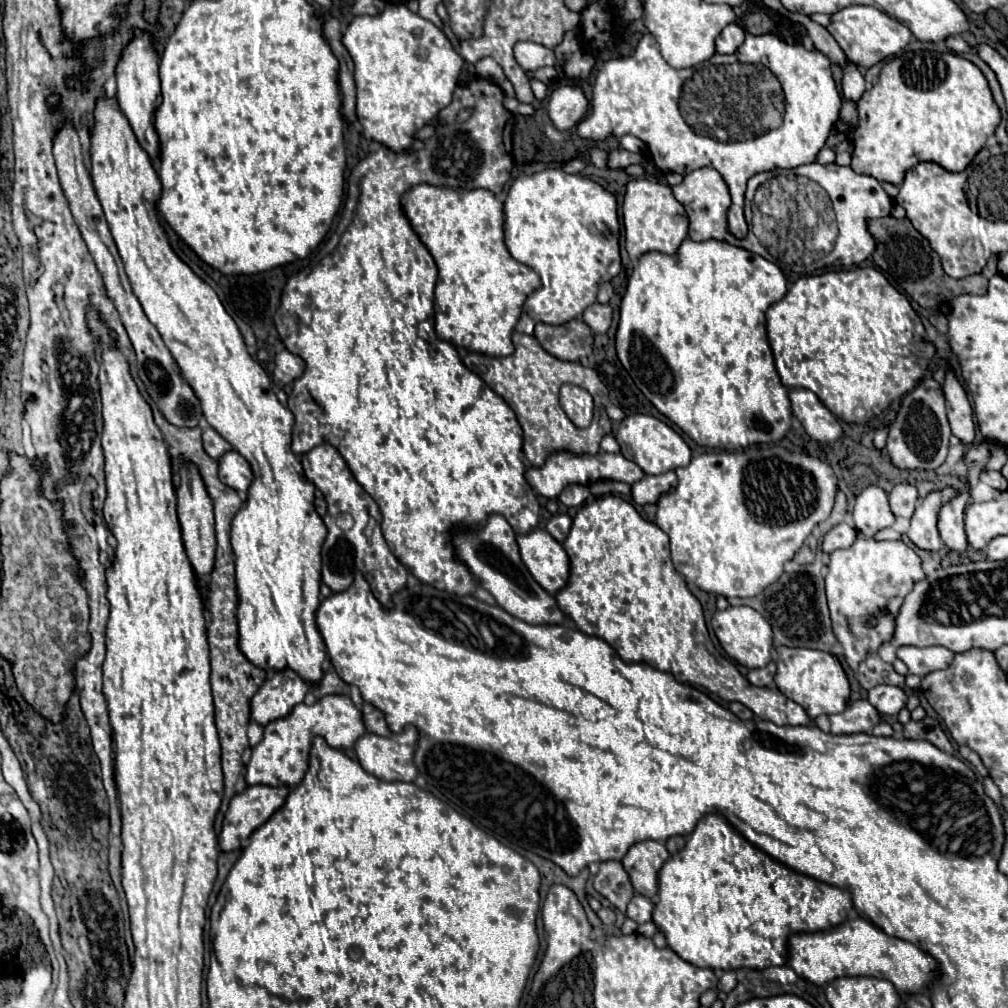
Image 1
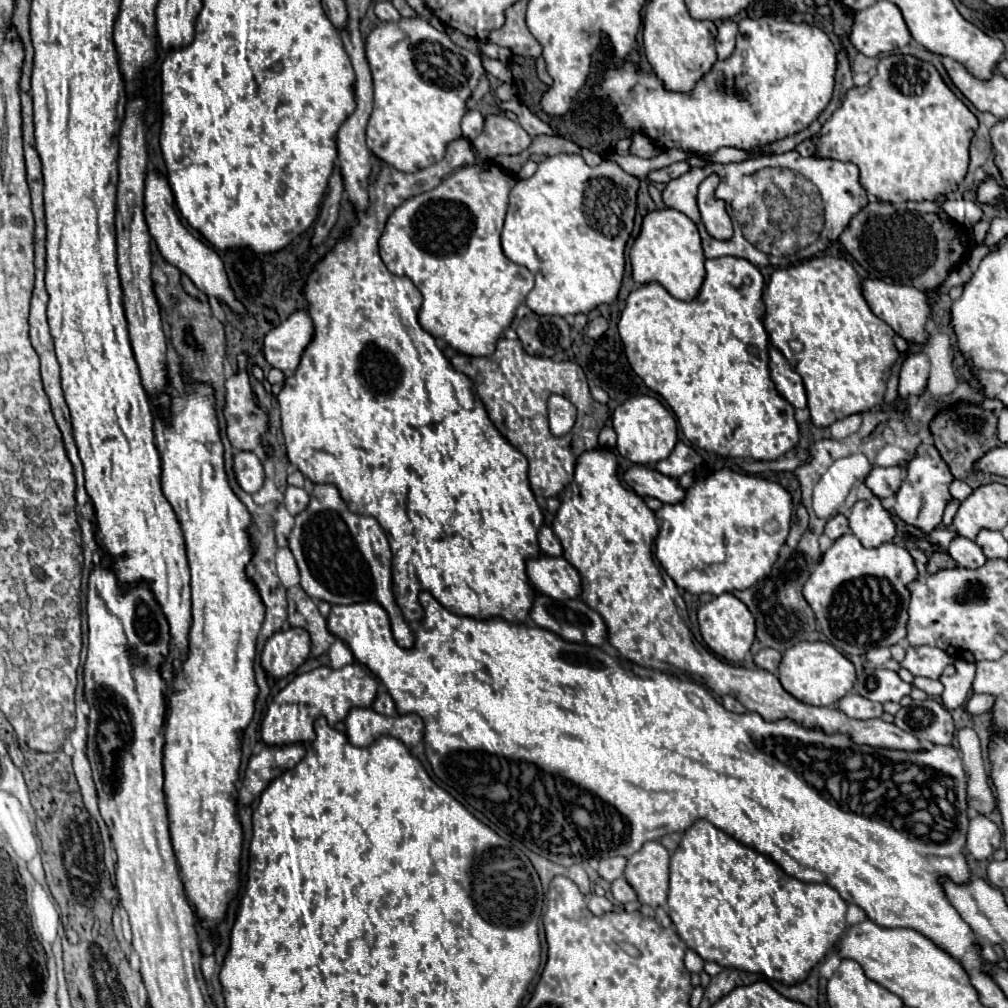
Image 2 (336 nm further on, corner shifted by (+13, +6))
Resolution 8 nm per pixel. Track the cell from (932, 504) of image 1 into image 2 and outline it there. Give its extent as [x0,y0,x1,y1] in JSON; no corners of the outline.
[894,444,954,534]

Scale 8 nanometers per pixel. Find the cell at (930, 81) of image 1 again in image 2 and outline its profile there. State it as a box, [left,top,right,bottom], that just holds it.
[812,54,978,202]

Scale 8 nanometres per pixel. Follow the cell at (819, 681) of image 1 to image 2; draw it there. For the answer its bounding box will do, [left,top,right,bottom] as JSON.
[778,642,856,706]

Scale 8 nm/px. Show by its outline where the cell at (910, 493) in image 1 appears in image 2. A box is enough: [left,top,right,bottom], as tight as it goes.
[866,466,902,498]

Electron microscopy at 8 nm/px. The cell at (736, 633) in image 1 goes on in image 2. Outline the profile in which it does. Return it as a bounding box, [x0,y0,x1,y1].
[698,594,754,662]

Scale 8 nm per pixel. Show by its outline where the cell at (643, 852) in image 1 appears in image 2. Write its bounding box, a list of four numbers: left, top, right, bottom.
[624,842,668,906]

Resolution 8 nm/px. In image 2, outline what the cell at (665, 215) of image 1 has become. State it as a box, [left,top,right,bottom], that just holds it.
[630,208,704,300]

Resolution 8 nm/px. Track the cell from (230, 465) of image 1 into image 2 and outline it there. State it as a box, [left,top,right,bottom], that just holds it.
[234,452,264,492]

